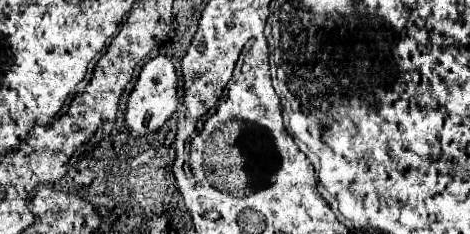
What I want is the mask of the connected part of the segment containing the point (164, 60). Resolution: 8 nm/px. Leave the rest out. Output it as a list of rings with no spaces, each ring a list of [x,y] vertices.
[[[160,54],[152,60],[148,60],[132,88],[132,94],[128,98],[128,110],[126,110],[126,124],[130,134],[142,136],[148,132],[154,132],[154,128],[160,128],[178,106],[178,76],[172,62],[172,56]]]

